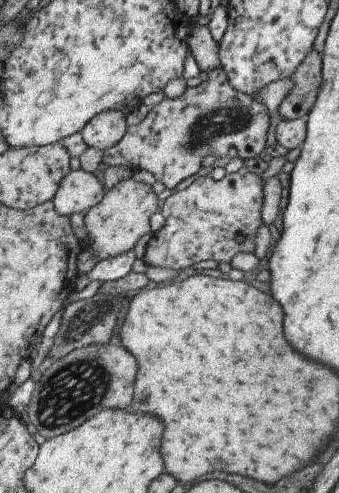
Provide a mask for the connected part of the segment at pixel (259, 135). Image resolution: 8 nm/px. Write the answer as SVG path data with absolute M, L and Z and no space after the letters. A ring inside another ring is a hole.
M221 66L207 71L207 76L208 77L205 82L200 82L199 85L193 88L187 87L179 97L173 100L162 99L157 105L150 109L141 122L134 126L128 126L117 144L114 144L112 147L106 148L104 151L102 151L103 156L101 167L106 167L107 165L121 165L124 167L129 167L133 170L147 170L147 172L151 172L155 180L162 182L165 188L173 188L174 186L177 186L181 180L187 178L187 176L195 174L197 169L200 167L202 158L205 158L205 156L215 156L215 158L219 158L225 156L227 152L229 152L229 148L233 148L233 150L235 150L235 154L237 154L237 157L241 158L243 161L247 160L247 158L253 158L254 156L257 156L257 154L259 154L259 152L261 152L266 146L266 136L270 125L270 118L268 117L268 110L265 108L265 105L255 96L246 95L245 93L236 91L229 84L228 78L226 77L226 74L222 70Z

